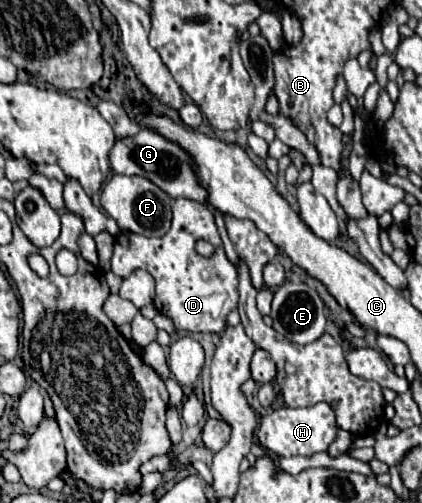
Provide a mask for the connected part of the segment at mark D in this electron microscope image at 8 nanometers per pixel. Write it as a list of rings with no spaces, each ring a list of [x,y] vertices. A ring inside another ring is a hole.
[[[183,198],[175,200],[171,228],[159,238],[147,238],[133,232],[121,232],[115,238],[111,272],[127,278],[137,268],[147,270],[155,278],[155,308],[169,316],[177,330],[221,334],[225,330],[227,314],[237,308],[237,268],[225,256],[213,212],[199,202]],[[201,238],[215,246],[213,256],[205,258],[195,252],[195,242]]]

